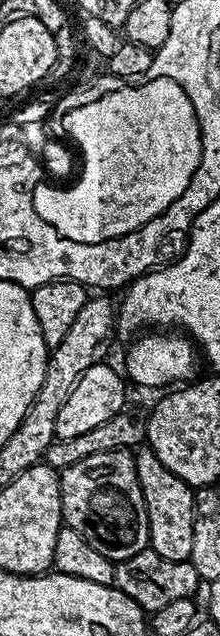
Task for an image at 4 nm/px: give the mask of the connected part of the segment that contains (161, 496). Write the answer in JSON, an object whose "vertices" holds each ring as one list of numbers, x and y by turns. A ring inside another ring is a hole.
{"vertices":[[150,448,134,451,135,471,145,496,149,516,150,549,155,550,165,560,185,562,193,552,193,520,195,519,195,490,185,480,173,476]]}

